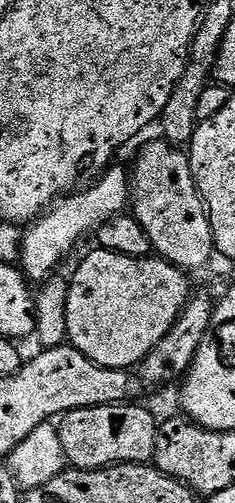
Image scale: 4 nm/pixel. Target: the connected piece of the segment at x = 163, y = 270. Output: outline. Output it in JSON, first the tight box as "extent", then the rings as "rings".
{"extent":[67,247,190,371],"rings":[[[97,247],[94,250],[94,253],[89,253],[82,259],[81,266],[74,271],[69,281],[67,341],[97,365],[129,371],[132,370],[132,365],[133,368],[140,366],[143,358],[161,342],[163,335],[171,331],[171,327],[189,304],[190,274],[156,255],[128,257],[122,253],[112,253],[110,249]]]}

